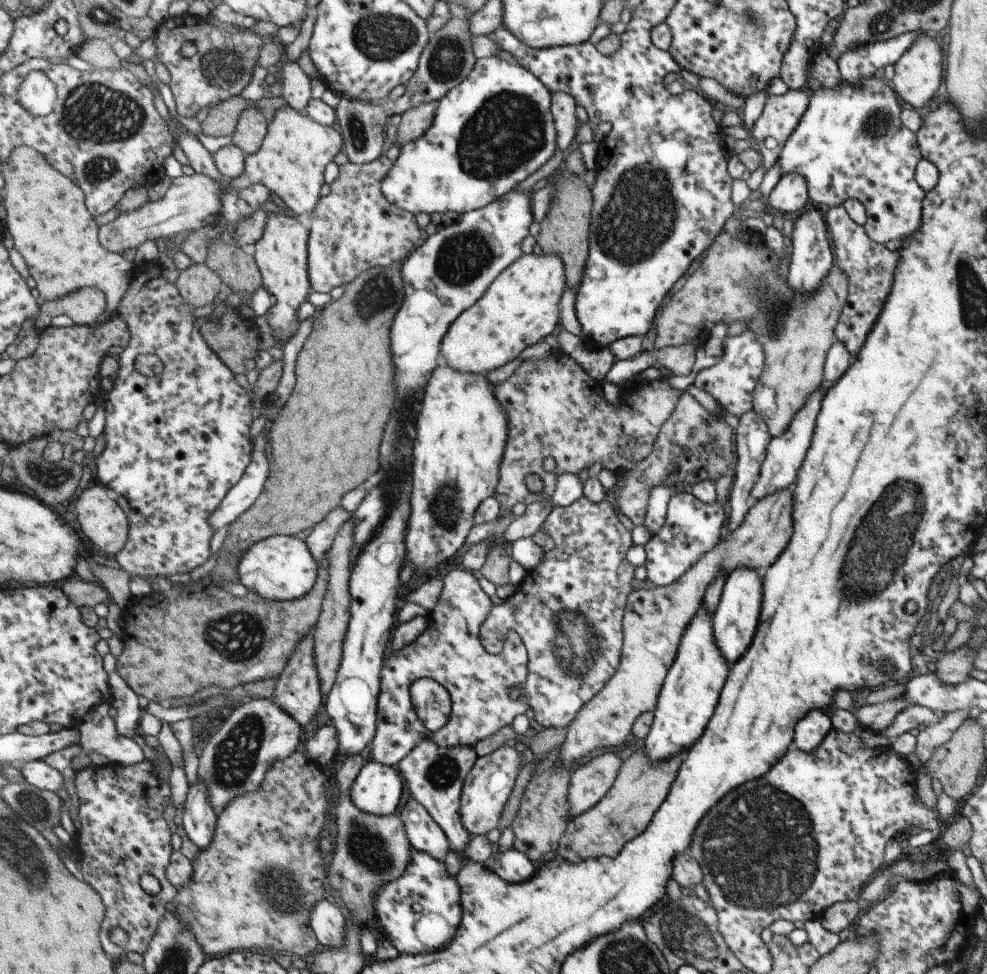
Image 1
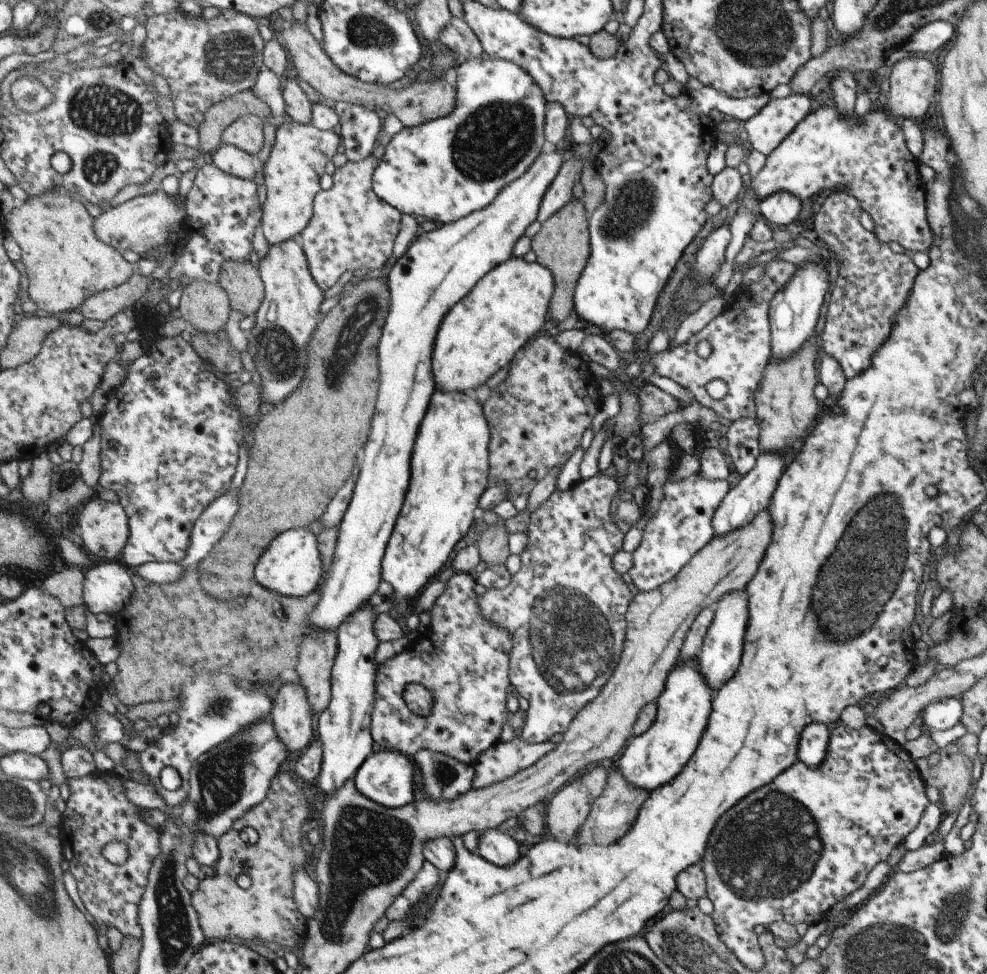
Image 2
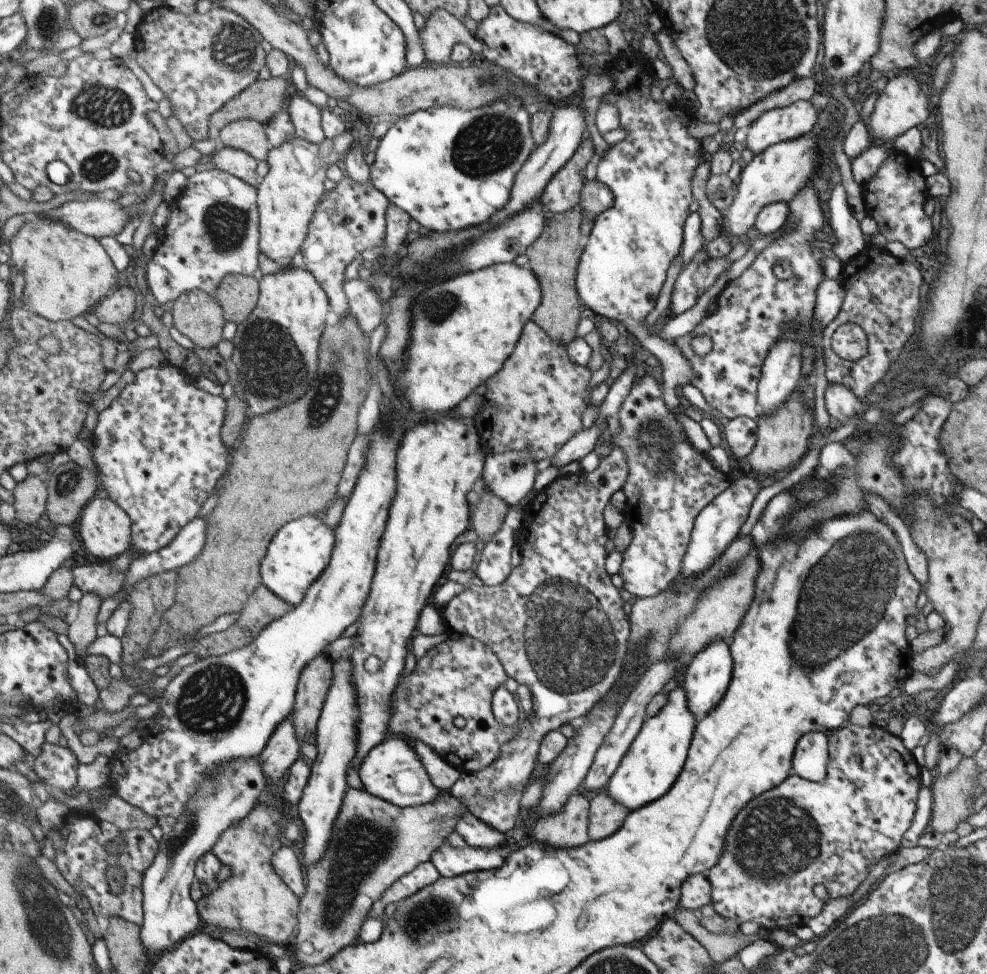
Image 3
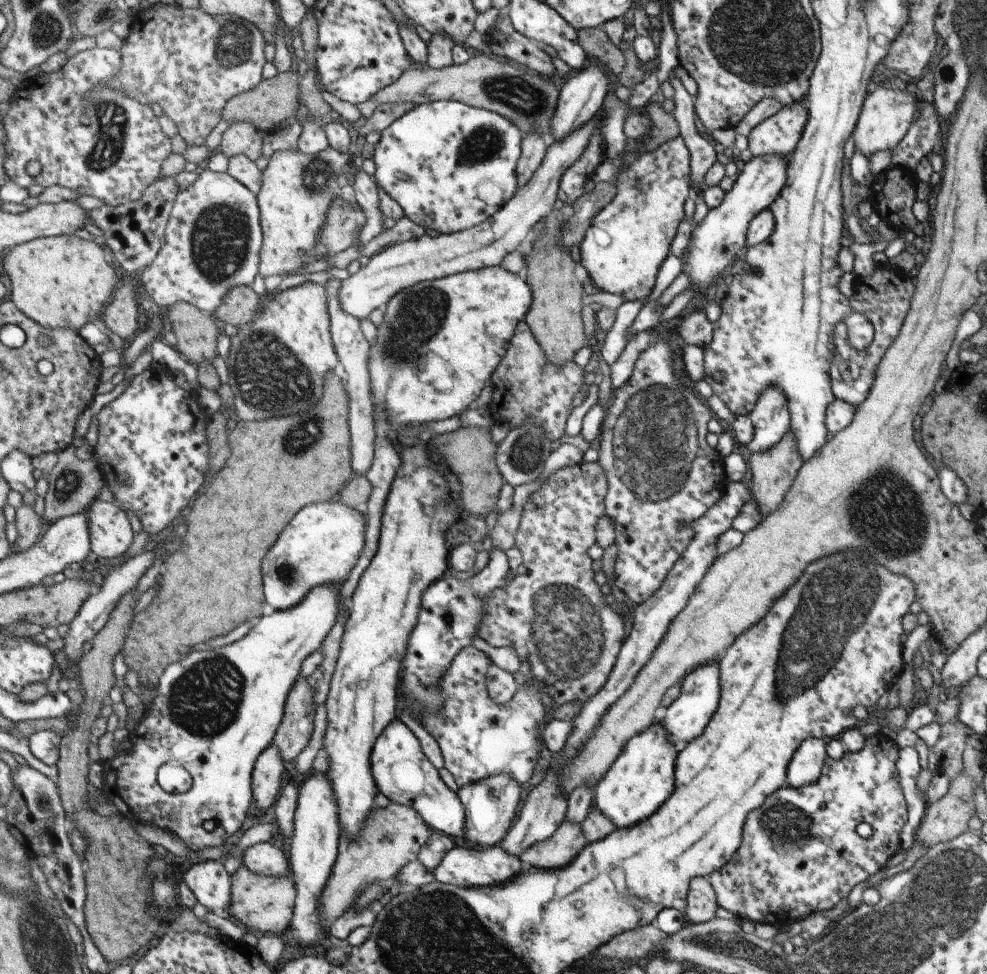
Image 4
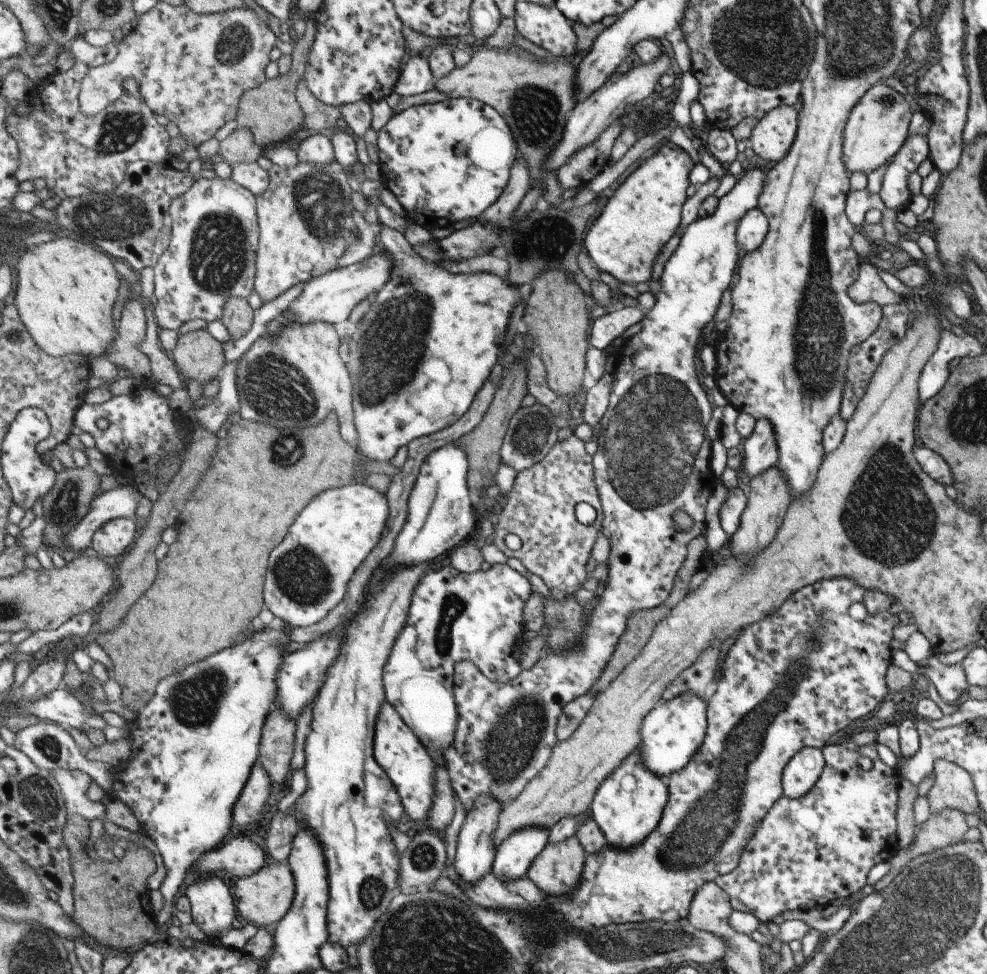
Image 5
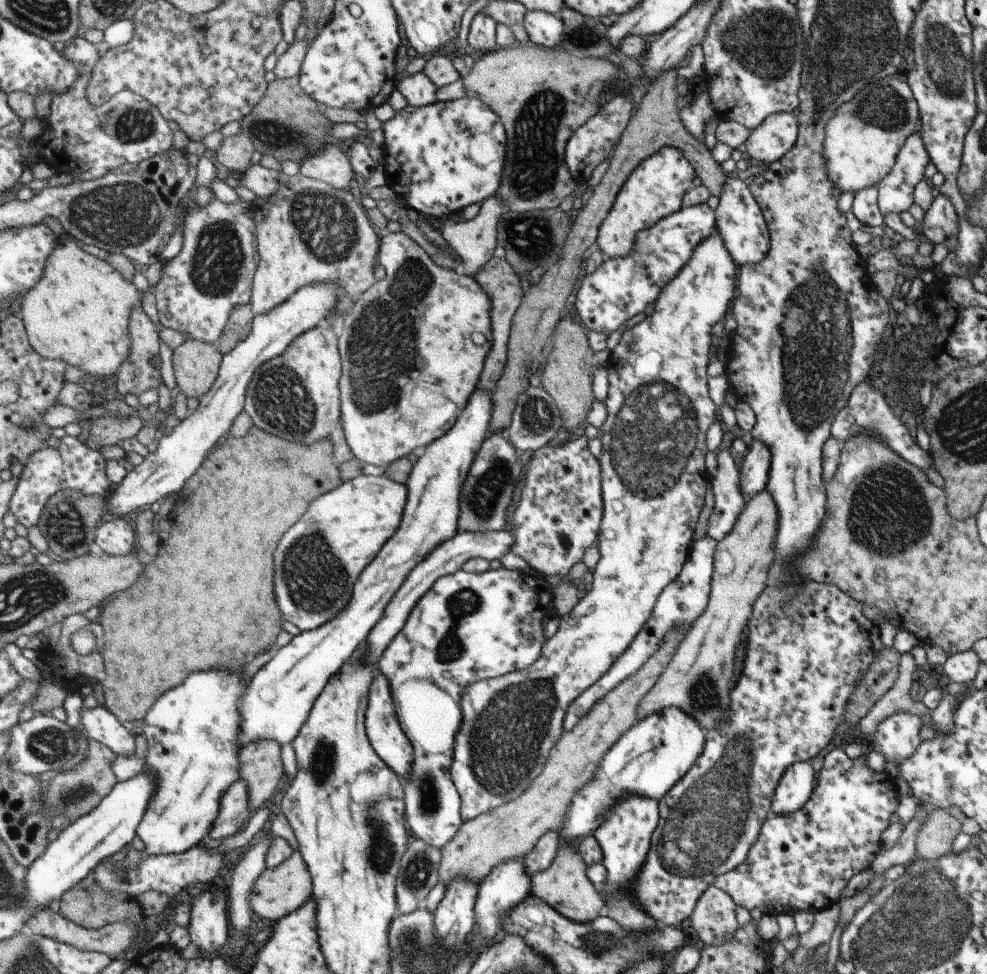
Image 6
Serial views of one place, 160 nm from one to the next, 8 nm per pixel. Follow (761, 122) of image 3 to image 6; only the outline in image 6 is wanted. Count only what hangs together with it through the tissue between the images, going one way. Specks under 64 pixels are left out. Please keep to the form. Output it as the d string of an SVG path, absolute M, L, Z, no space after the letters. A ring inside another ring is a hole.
M778 112L767 116L744 142L746 153L767 164L778 161L793 146L798 120L794 112Z

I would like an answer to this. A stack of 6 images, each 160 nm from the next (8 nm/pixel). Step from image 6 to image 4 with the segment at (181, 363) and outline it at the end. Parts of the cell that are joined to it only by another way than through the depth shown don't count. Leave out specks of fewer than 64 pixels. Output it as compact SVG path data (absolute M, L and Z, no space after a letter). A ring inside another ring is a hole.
M181 302L170 308L167 318L178 341L175 348L187 362L197 365L217 356L217 338L222 331L212 315L191 303Z

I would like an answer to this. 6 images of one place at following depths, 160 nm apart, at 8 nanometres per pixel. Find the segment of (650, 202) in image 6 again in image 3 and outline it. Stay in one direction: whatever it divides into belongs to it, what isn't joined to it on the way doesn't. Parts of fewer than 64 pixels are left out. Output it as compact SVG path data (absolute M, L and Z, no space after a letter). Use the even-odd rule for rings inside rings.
M638 51L630 52L630 56L624 56L624 53L616 54L621 60L624 59L625 65L623 68L627 68L629 66L636 67L638 72L637 76L633 83L628 85L624 91L616 91L615 88L615 79L619 75L619 72L608 74L607 75L613 81L613 87L611 91L604 94L601 97L601 102L606 103L607 105L613 105L618 112L618 128L623 128L626 131L626 137L622 141L616 141L615 144L612 144L607 152L604 153L602 158L599 160L596 166L596 175L595 179L599 180L599 182L610 188L612 193L612 205L608 207L607 210L600 212L595 218L593 222L593 226L590 230L590 234L587 238L587 242L583 249L582 259L580 260L578 266L578 278L577 278L577 288L580 299L582 300L582 304L585 304L587 308L589 308L590 312L593 313L594 319L609 319L610 321L615 322L620 326L623 333L629 336L634 342L637 344L641 344L643 342L647 342L646 338L649 335L648 330L645 326L645 316L655 308L655 302L657 300L659 291L661 286L663 286L664 278L666 277L666 270L669 268L670 262L678 256L679 249L681 248L681 240L683 240L683 222L685 222L685 218L689 212L689 202L692 200L692 176L695 172L697 163L698 163L698 155L700 154L701 144L699 140L691 137L687 133L687 129L681 121L679 121L679 112L677 109L673 107L672 104L664 101L663 99L660 101L655 101L651 99L649 87L651 86L654 77L652 75L652 67L653 64L649 63L649 61Z

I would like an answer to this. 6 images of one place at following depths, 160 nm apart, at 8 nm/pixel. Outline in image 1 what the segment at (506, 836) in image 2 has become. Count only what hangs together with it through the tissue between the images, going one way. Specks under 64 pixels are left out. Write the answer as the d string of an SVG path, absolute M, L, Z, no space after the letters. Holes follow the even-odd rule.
M510 849L491 858L485 866L502 877L508 884L521 884L533 878L538 867L519 849Z

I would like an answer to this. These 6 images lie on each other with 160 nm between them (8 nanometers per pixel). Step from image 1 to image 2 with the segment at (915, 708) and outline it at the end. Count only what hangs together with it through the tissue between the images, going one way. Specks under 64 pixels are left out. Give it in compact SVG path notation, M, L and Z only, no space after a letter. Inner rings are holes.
M955 697L930 702L920 712L921 722L933 730L947 730L957 724L962 715L962 702Z

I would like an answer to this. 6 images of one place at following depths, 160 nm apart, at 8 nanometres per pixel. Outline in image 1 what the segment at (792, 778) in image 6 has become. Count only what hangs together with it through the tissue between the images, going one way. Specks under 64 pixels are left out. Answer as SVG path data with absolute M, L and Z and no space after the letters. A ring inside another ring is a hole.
M813 710L803 716L793 730L793 744L805 754L813 752L821 740L832 730L830 718L824 712Z

